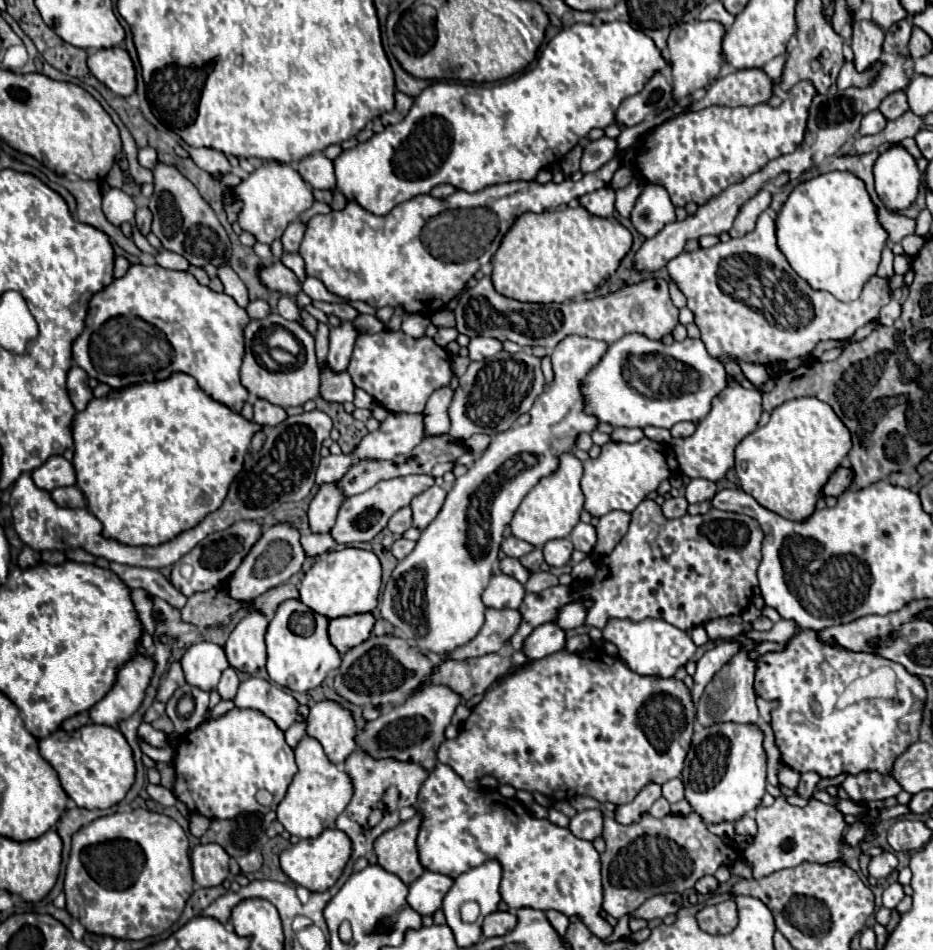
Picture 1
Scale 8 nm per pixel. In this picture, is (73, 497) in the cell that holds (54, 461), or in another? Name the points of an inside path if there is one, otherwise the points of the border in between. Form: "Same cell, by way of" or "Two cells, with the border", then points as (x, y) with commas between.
Two cells, with the border (51, 493), (53, 490), (55, 490), (55, 488), (76, 486)

